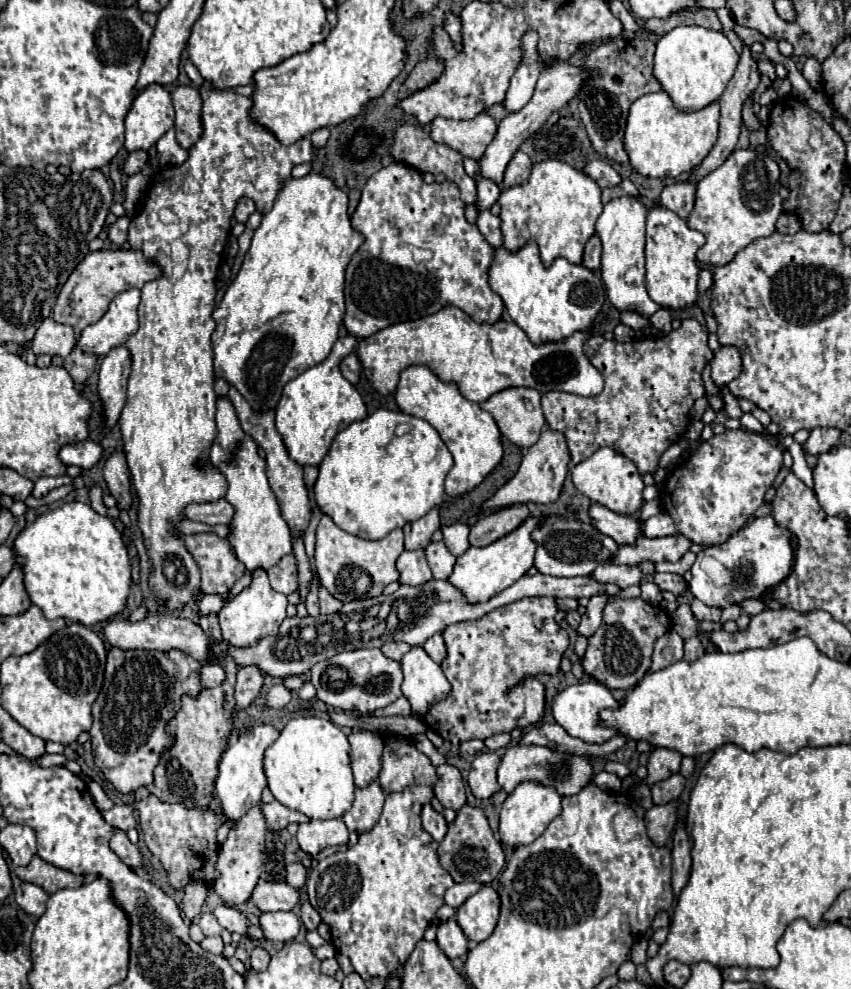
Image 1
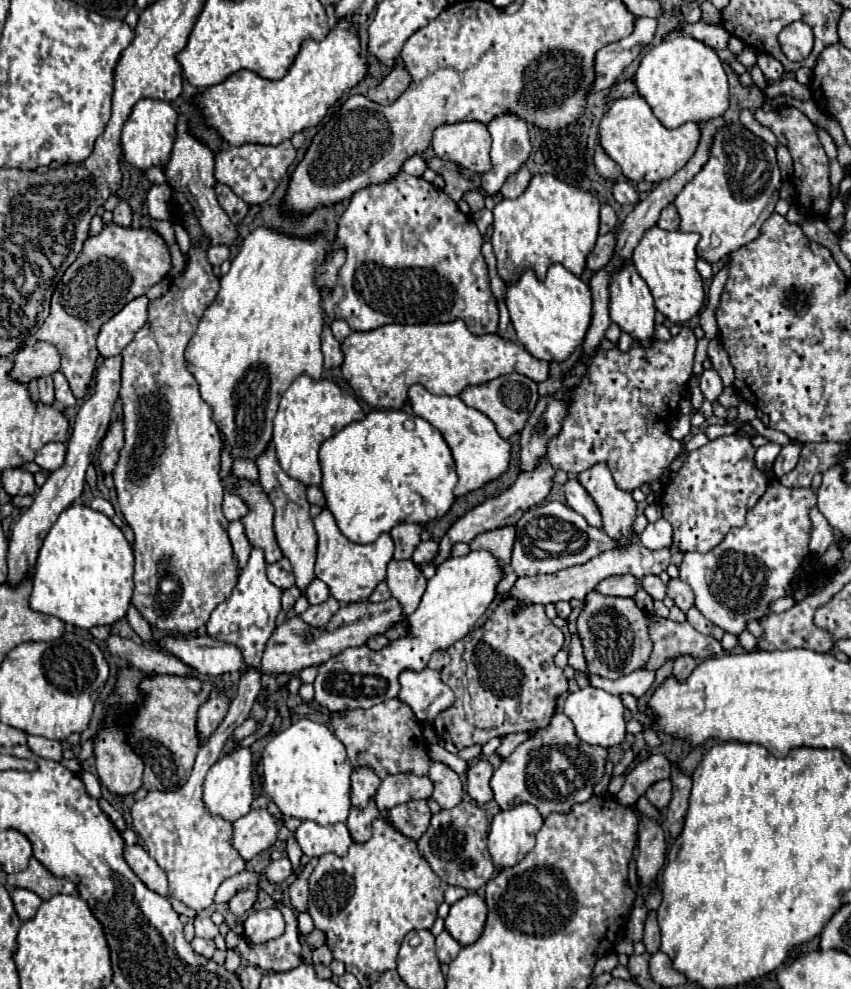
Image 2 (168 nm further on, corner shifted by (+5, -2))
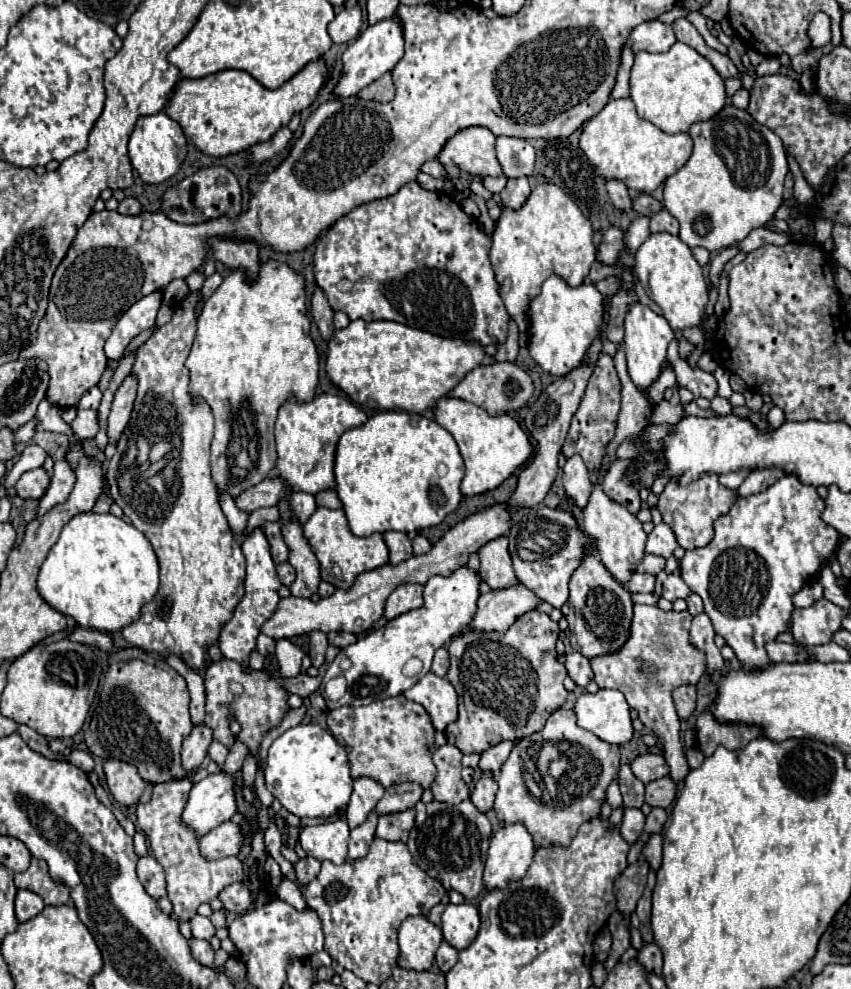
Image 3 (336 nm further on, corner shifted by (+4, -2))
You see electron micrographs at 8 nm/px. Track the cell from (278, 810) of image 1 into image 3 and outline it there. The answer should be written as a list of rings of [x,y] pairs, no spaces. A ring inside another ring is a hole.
[[[224,822],[216,830],[200,838],[200,854],[206,860],[236,856],[242,846],[242,840],[244,840],[244,832],[240,830],[240,826],[232,822]]]

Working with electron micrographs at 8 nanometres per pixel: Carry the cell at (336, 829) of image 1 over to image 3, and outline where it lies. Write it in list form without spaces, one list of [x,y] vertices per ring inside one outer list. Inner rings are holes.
[[[346,820],[324,822],[306,826],[300,830],[300,844],[304,852],[316,860],[332,860],[332,864],[344,864],[348,854],[348,824]]]

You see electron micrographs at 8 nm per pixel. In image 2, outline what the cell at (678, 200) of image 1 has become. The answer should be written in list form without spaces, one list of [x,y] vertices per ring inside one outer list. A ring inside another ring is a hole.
[[[669,204],[669,206],[661,212],[661,218],[659,218],[657,226],[663,228],[663,230],[677,230],[677,228],[679,228],[679,222],[681,222],[681,218],[679,218],[679,212],[677,212],[675,204]]]

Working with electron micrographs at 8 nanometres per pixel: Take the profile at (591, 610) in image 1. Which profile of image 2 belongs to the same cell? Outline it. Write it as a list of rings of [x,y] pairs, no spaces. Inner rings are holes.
[[[575,632],[571,636],[571,644],[569,644],[569,666],[573,666],[579,672],[585,672],[585,658],[583,658],[583,646],[581,646],[581,638],[579,632]]]

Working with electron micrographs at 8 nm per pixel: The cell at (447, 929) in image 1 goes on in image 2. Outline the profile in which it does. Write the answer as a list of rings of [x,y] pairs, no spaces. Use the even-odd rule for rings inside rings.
[[[443,930],[437,936],[437,958],[441,962],[449,964],[455,958],[455,954],[459,954],[459,950],[461,950],[461,944],[447,930]]]

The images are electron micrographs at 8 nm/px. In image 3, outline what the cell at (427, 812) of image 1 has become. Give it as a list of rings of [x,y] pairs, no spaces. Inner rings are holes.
[[[414,808],[396,812],[396,814],[386,814],[378,818],[378,830],[376,836],[382,840],[408,840],[408,830],[412,830],[414,822]]]

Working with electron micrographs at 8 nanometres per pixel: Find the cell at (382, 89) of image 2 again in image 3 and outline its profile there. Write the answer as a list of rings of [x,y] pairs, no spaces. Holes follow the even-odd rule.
[[[386,72],[382,78],[366,86],[360,94],[364,100],[376,100],[376,102],[390,102],[394,98],[394,84],[392,84],[392,74]]]

